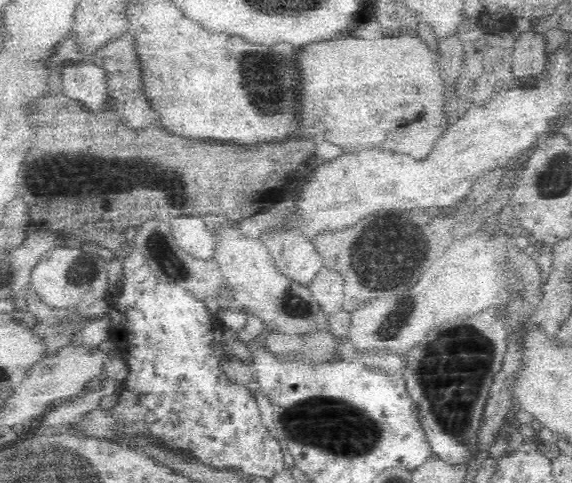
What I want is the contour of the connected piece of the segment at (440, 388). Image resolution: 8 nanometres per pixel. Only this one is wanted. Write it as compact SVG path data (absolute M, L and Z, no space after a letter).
M489 311L435 327L403 359L403 379L417 422L433 454L451 464L469 462L470 449L477 445L483 409L491 381L501 371L507 339L501 323Z

